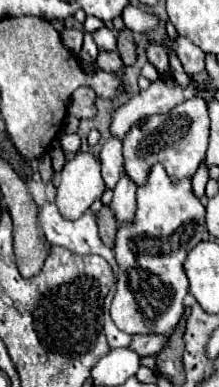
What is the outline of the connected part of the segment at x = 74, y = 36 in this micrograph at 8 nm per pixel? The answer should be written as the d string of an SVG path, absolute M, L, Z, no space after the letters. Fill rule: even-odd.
M63 29L63 31L61 31L61 39L63 39L63 43L77 55L77 53L81 51L81 45L83 45L83 31Z

